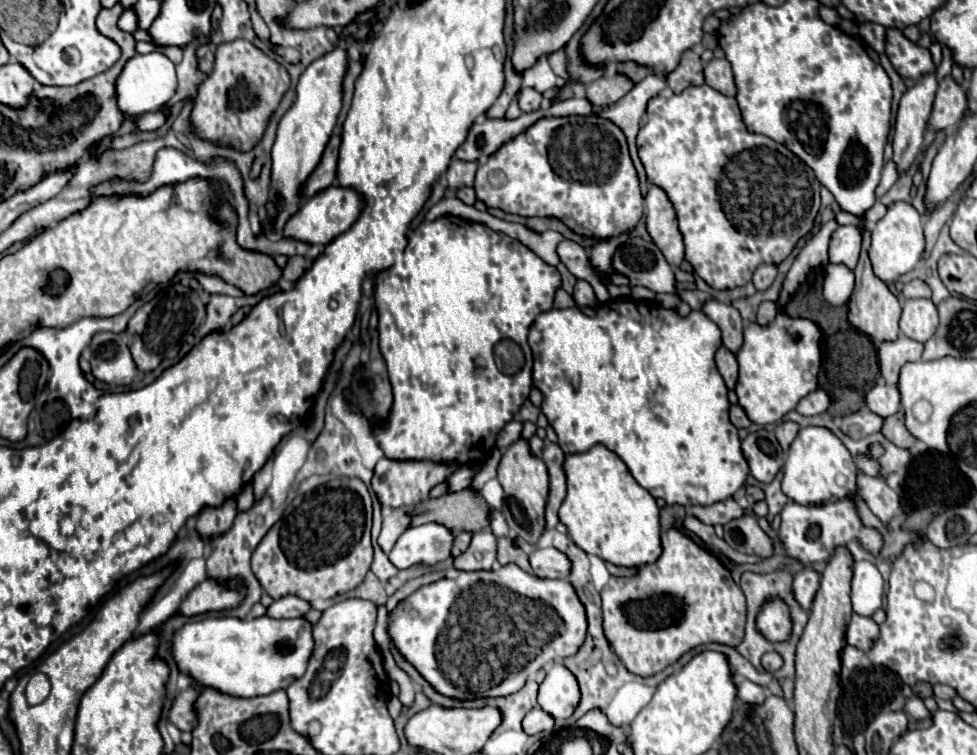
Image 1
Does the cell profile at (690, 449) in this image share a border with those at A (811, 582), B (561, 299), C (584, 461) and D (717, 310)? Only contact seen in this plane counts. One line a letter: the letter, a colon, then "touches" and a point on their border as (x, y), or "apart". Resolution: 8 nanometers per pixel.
A: apart
B: touches (564, 307)
C: touches (622, 461)
D: touches (714, 323)

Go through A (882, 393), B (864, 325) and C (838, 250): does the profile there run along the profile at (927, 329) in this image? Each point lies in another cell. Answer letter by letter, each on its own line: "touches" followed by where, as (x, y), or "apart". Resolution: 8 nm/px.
A: apart
B: touches (899, 318)
C: apart

